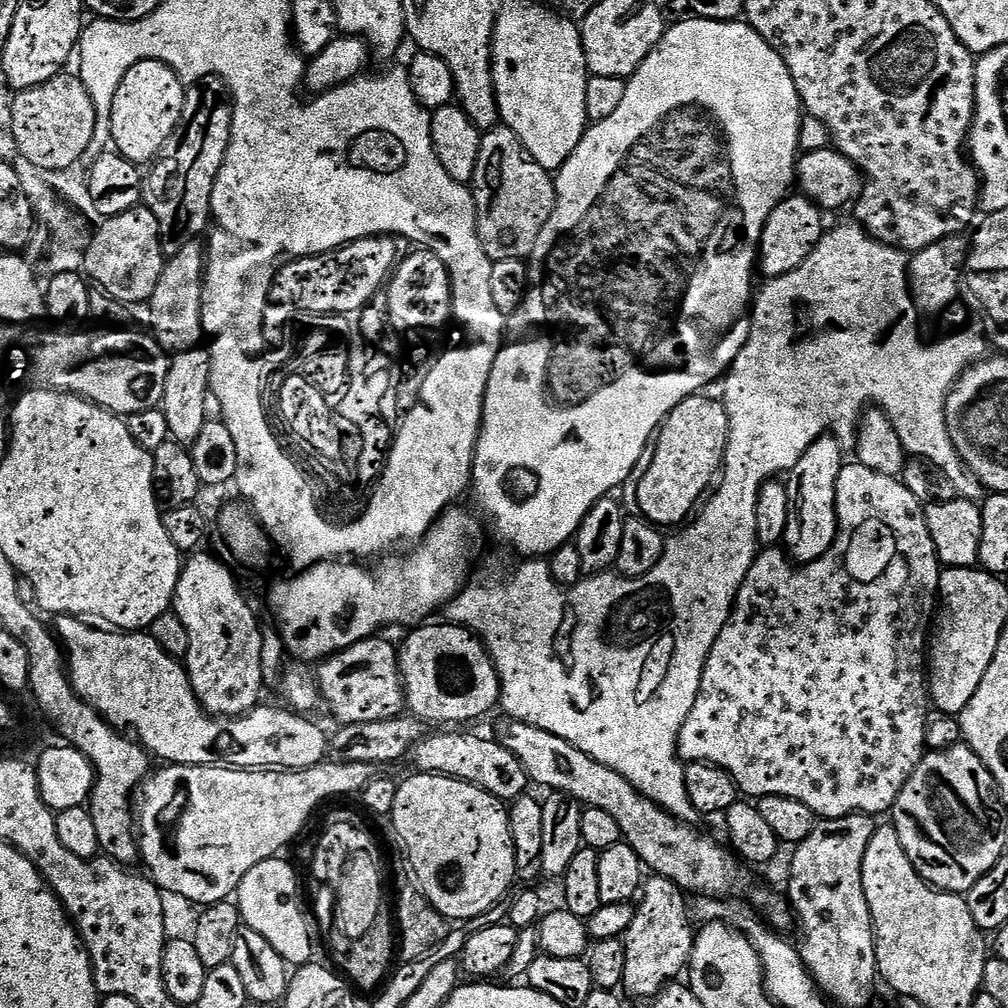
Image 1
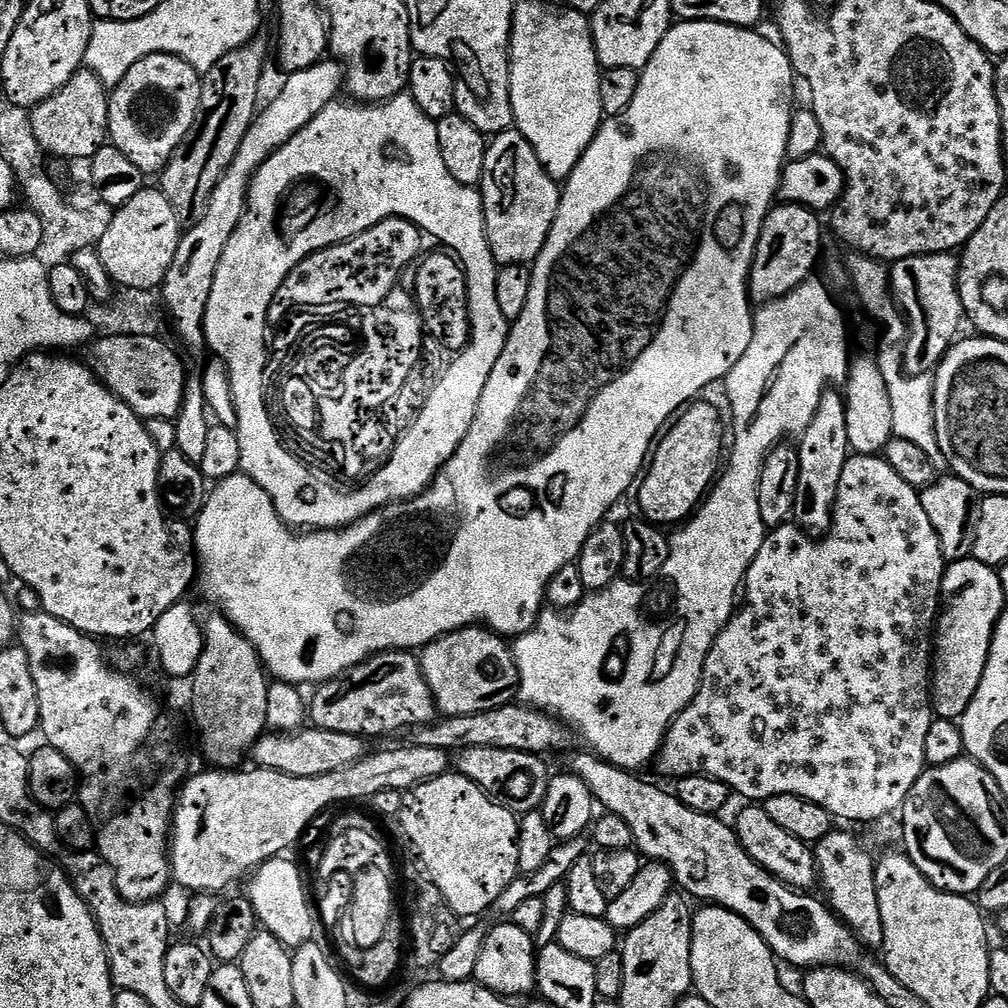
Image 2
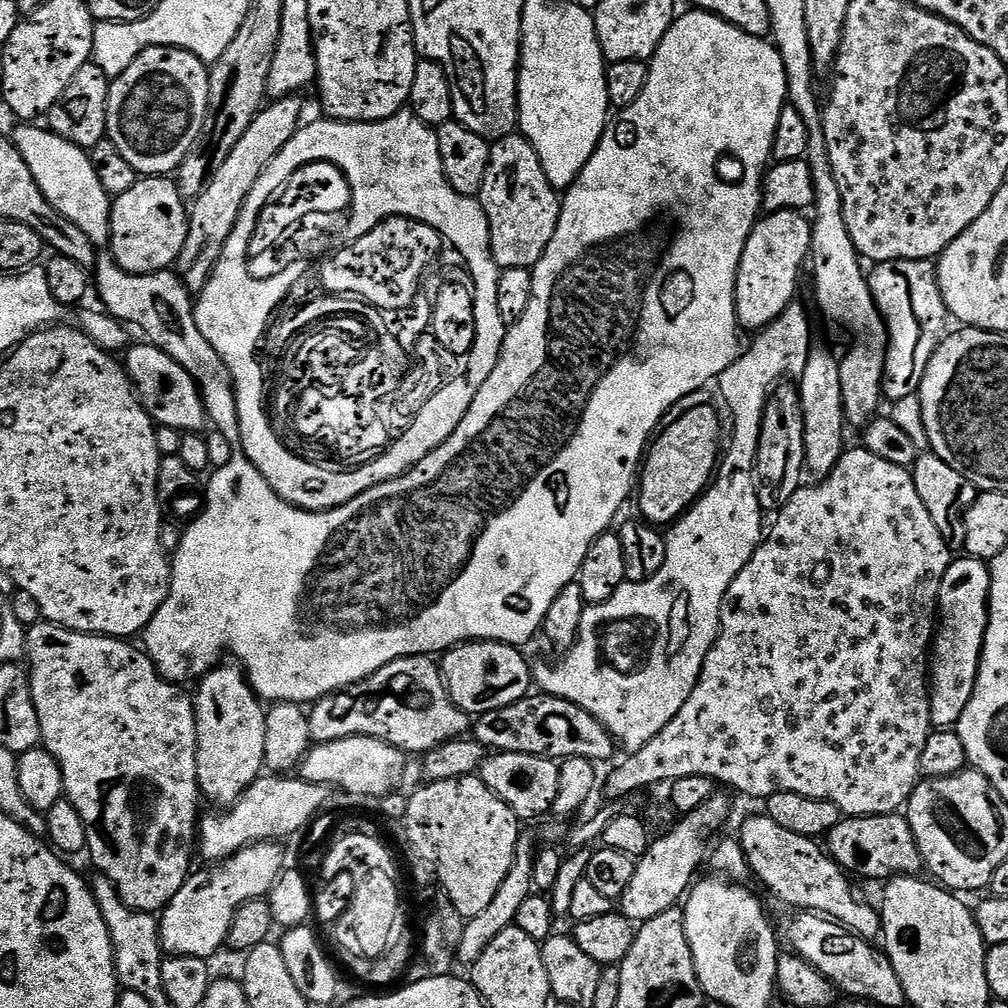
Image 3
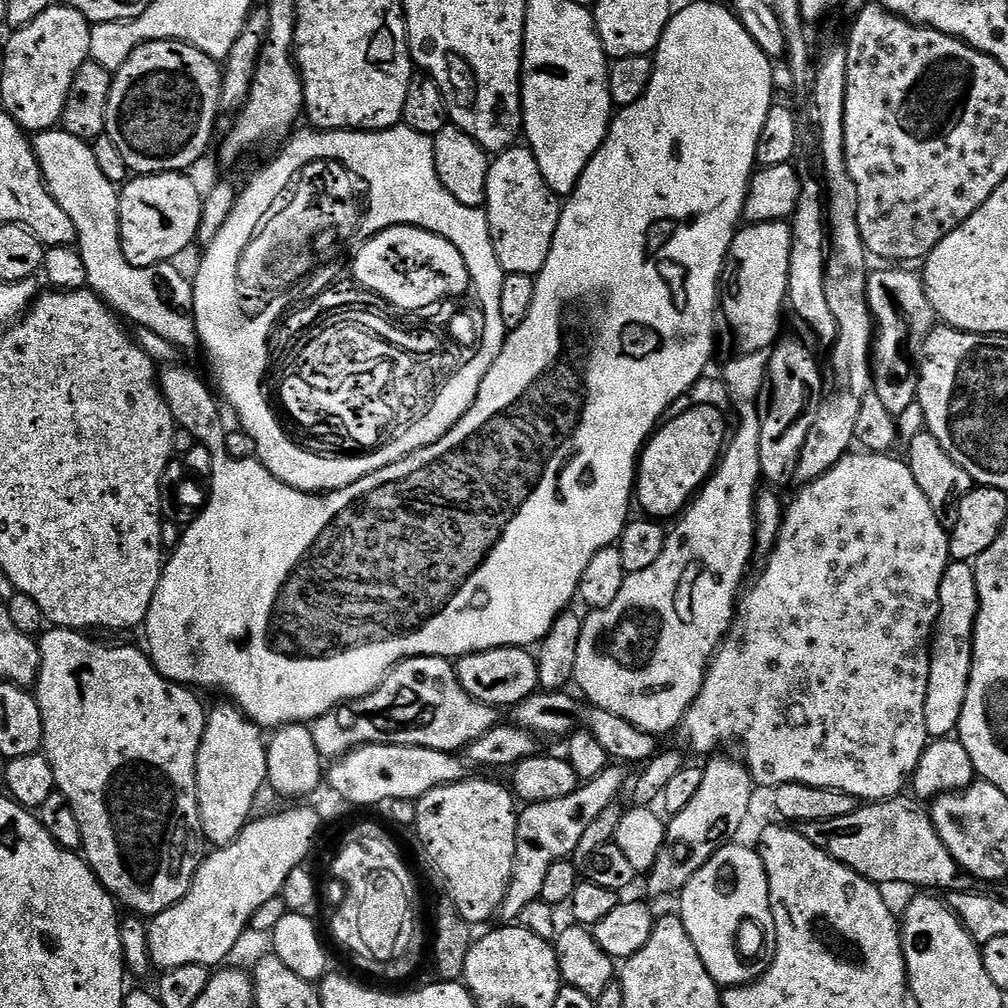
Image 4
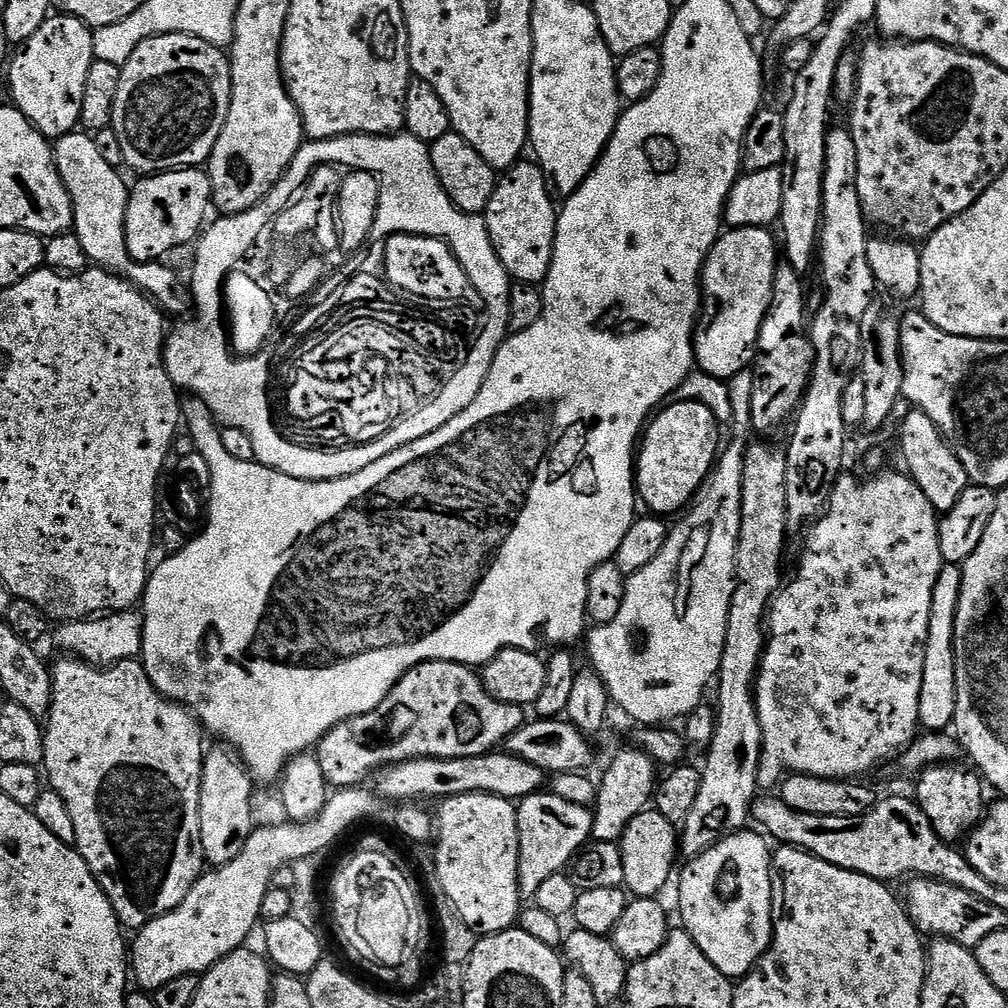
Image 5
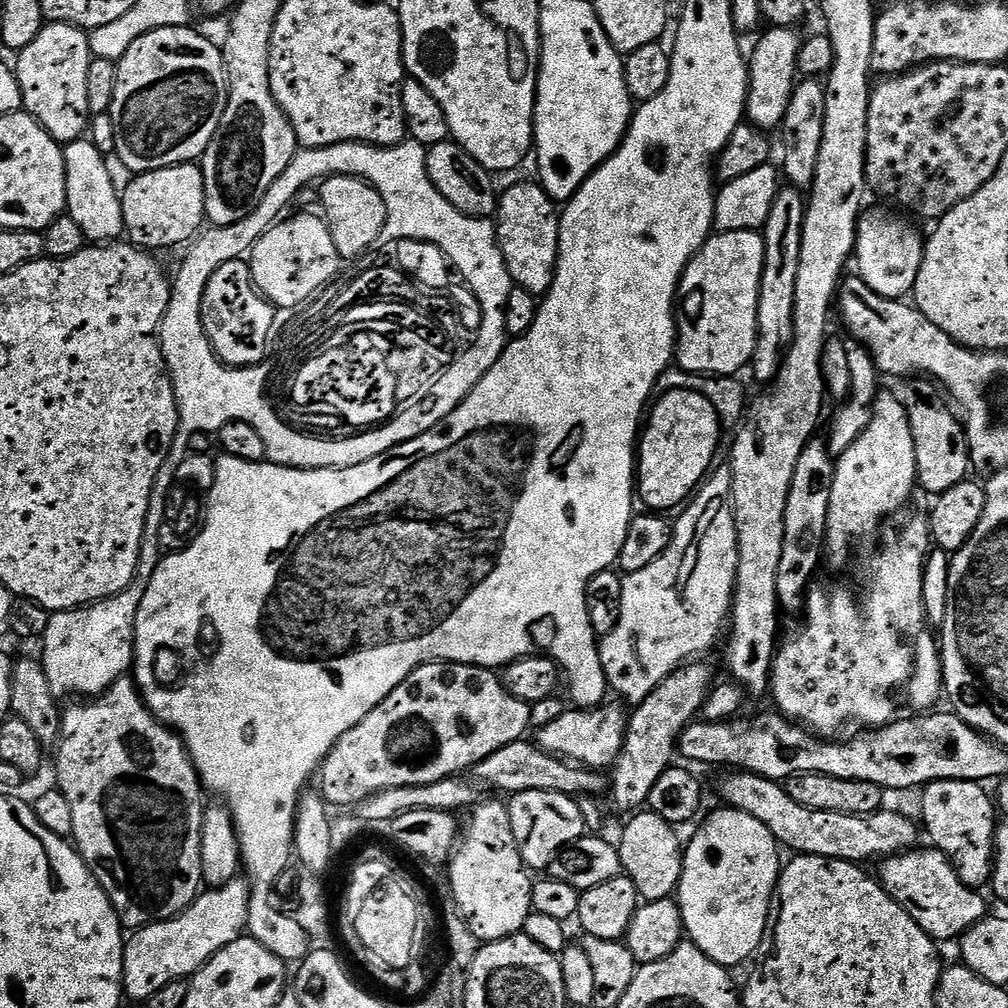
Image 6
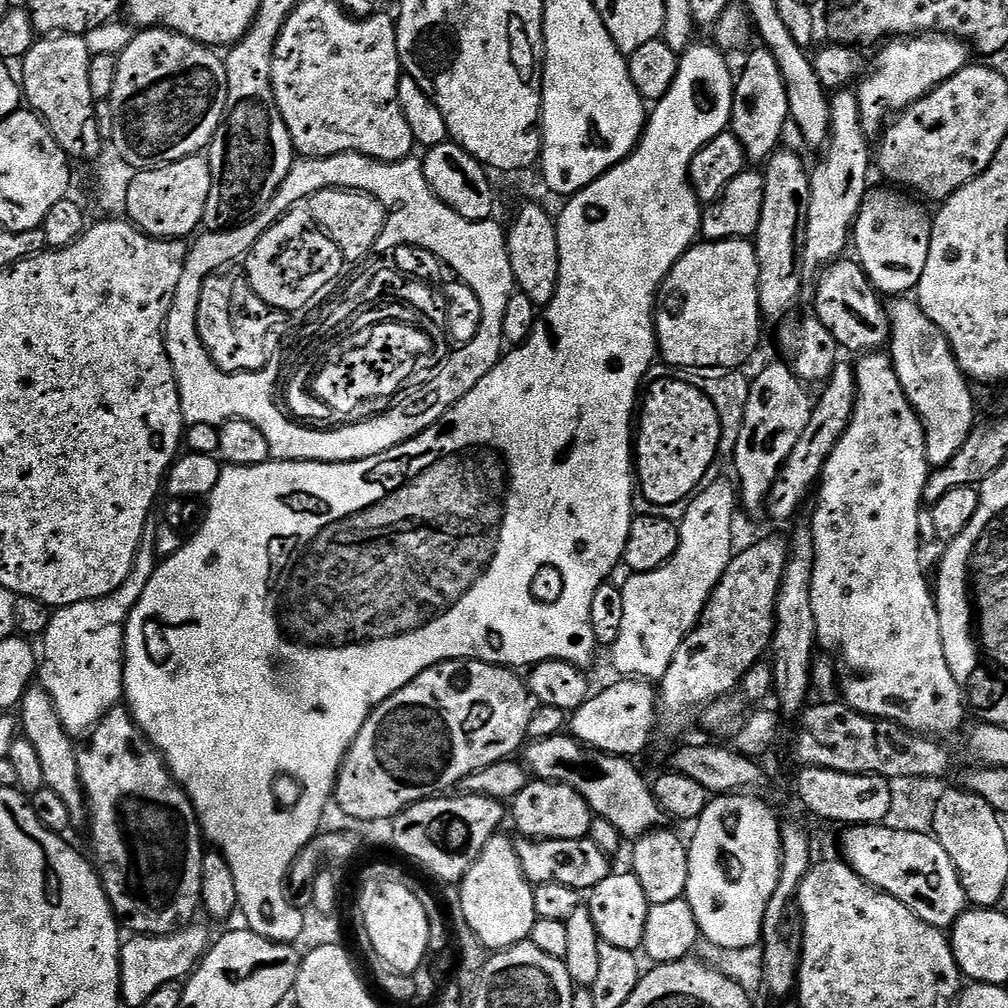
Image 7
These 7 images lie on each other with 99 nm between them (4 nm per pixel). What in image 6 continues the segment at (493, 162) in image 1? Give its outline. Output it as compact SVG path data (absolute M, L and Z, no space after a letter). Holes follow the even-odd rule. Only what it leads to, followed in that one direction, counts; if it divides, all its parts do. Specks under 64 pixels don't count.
M539 183L512 184L501 191L498 196L498 207L494 213L496 237L502 250L502 258L506 262L506 270L510 270L513 285L524 288L533 296L540 298L548 293L554 282L556 260L560 256L560 217L557 205L544 193Z

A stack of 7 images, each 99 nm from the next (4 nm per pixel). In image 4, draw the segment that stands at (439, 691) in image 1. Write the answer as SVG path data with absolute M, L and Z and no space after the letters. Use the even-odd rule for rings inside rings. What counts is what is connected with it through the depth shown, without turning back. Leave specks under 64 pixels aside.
M524 646L471 652L469 656L459 657L455 661L454 667L462 690L466 690L466 694L470 694L470 698L483 704L489 704L497 710L511 709L527 696L535 696L540 688L536 657Z

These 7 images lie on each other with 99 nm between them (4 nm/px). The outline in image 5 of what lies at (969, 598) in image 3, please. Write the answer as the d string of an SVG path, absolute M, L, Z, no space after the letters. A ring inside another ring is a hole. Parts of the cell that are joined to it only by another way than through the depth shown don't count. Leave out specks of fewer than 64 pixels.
M945 563L943 570L938 574L938 582L934 582L934 602L930 602L930 634L926 634L926 666L922 670L922 698L918 698L918 718L920 728L930 732L944 732L953 727L956 719L956 651L954 650L954 618L958 614L958 594L962 590L964 577L960 564Z

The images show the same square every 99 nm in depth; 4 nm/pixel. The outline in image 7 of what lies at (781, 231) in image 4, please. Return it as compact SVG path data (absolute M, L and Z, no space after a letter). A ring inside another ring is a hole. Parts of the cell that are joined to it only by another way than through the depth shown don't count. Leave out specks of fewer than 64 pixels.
M751 239L697 242L666 274L656 294L656 343L662 361L687 370L736 370L760 344L760 271Z

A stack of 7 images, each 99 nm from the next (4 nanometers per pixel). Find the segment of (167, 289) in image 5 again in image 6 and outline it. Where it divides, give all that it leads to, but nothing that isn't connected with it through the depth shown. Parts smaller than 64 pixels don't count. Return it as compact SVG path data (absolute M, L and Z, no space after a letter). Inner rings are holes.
M81 138L65 145L64 165L67 176L67 213L82 227L91 243L112 242L124 233L124 215L119 187L113 182L105 153L100 152L89 139Z

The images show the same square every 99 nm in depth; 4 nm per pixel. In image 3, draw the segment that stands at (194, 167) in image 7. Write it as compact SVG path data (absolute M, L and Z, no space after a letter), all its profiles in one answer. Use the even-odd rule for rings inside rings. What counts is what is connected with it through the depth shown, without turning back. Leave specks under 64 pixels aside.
M145 176L111 203L110 253L118 266L132 275L150 275L171 269L178 254L182 254L188 233L190 208L180 193L179 183L168 176Z

